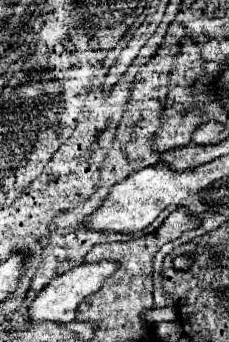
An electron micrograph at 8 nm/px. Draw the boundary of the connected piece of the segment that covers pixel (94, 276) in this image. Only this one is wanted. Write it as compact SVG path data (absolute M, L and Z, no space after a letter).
M97 262L97 264L75 266L75 268L67 270L65 274L51 278L51 282L31 302L31 306L27 310L29 322L37 324L37 322L43 322L43 320L49 320L49 322L71 322L71 320L75 320L75 310L77 310L79 302L83 298L87 298L89 294L97 292L99 286L103 284L103 280L113 272L115 272L113 262Z

